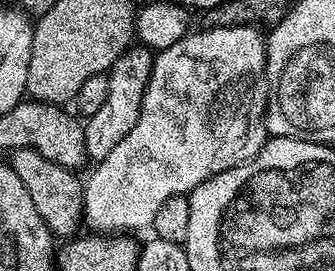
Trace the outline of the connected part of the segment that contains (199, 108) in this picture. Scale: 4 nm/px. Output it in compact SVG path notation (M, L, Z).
M235 24L229 28L204 28L203 30L189 31L187 36L183 36L174 46L166 50L155 53L152 61L152 73L148 79L148 85L142 98L142 106L138 114L138 122L134 122L134 130L106 154L104 160L95 165L96 168L89 174L88 180L83 181L84 185L84 214L83 223L89 224L91 231L96 234L136 234L139 228L147 229L154 222L154 214L162 208L162 202L166 198L183 196L193 192L198 185L206 182L214 174L222 174L239 164L245 164L250 158L254 158L262 150L264 141L269 139L268 128L264 124L264 114L268 106L268 82L264 79L264 67L266 66L266 43L265 33L259 27L251 24Z

